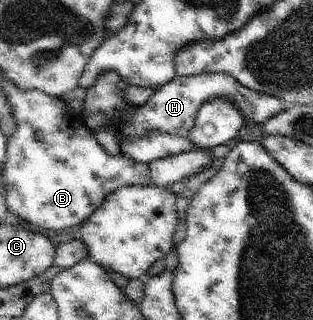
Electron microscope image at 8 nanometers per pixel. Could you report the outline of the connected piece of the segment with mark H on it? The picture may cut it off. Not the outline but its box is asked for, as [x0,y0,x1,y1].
[81,71,289,143]

